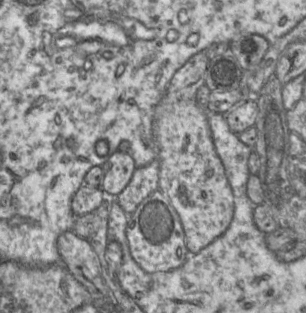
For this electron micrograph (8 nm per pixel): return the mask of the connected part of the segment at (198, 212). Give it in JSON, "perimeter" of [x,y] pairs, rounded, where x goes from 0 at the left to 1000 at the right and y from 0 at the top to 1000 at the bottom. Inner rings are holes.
{"perimeter":[[[539,297],[507,339],[500,425],[523,514],[520,604],[552,633],[588,693],[618,805],[644,812],[735,744],[765,687],[761,613],[696,460],[676,355],[637,316],[585,319],[569,300]]]}

